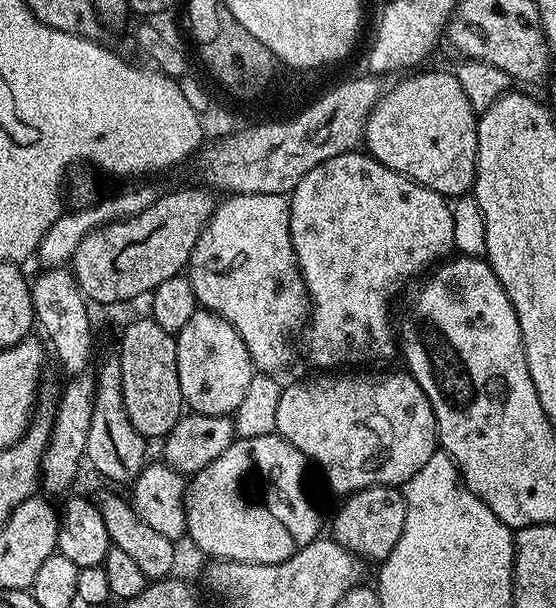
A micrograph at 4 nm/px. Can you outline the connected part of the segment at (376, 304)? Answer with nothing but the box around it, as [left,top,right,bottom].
[288,151,457,371]

